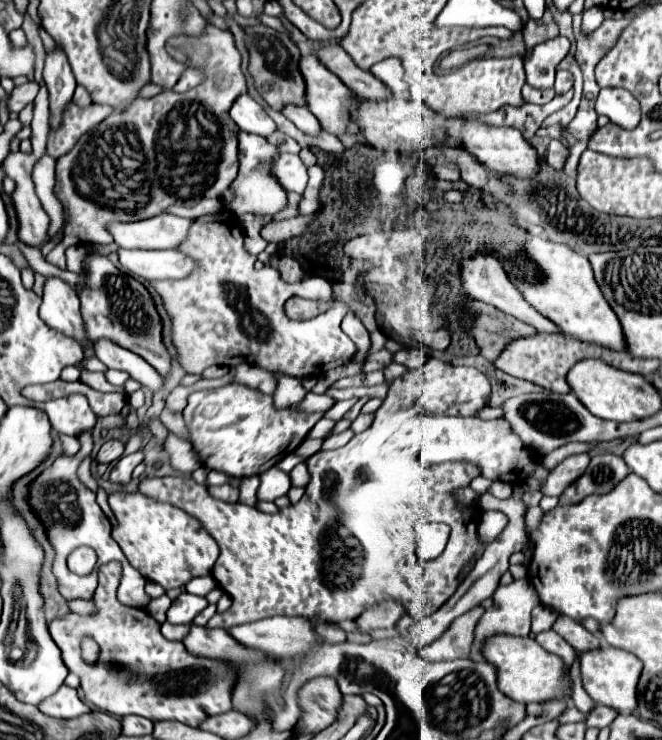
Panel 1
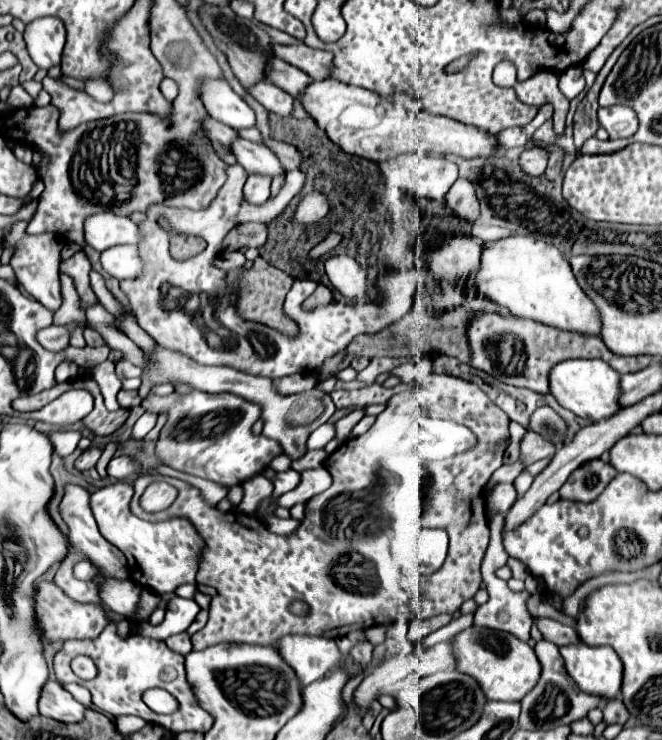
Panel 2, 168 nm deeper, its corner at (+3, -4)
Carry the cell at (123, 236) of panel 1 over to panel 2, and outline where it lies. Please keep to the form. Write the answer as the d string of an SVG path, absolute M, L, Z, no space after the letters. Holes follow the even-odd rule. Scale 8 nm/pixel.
M100 212L84 220L84 240L94 250L102 252L118 244L138 244L140 236L136 236L136 224L130 218Z

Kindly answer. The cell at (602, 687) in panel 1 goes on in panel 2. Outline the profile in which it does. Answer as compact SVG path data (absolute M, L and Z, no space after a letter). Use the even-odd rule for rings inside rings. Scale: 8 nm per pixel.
M584 642L560 648L566 672L582 692L612 700L620 694L622 664L610 646L586 646Z

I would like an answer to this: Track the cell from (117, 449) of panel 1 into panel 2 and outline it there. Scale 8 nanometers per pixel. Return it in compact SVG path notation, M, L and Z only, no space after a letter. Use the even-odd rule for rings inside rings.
M88 448L86 452L82 452L80 456L78 456L78 460L74 462L74 468L76 470L80 470L80 472L84 472L84 470L88 470L88 468L94 468L96 466L96 462L100 460L100 450L98 448Z

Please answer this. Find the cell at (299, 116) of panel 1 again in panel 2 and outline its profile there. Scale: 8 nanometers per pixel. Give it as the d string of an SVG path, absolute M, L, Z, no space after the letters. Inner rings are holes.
M260 80L258 84L254 84L250 90L250 96L254 96L266 110L278 114L278 116L290 116L292 112L292 96L288 96L288 92L284 92L282 88L276 88L272 82L268 80Z

